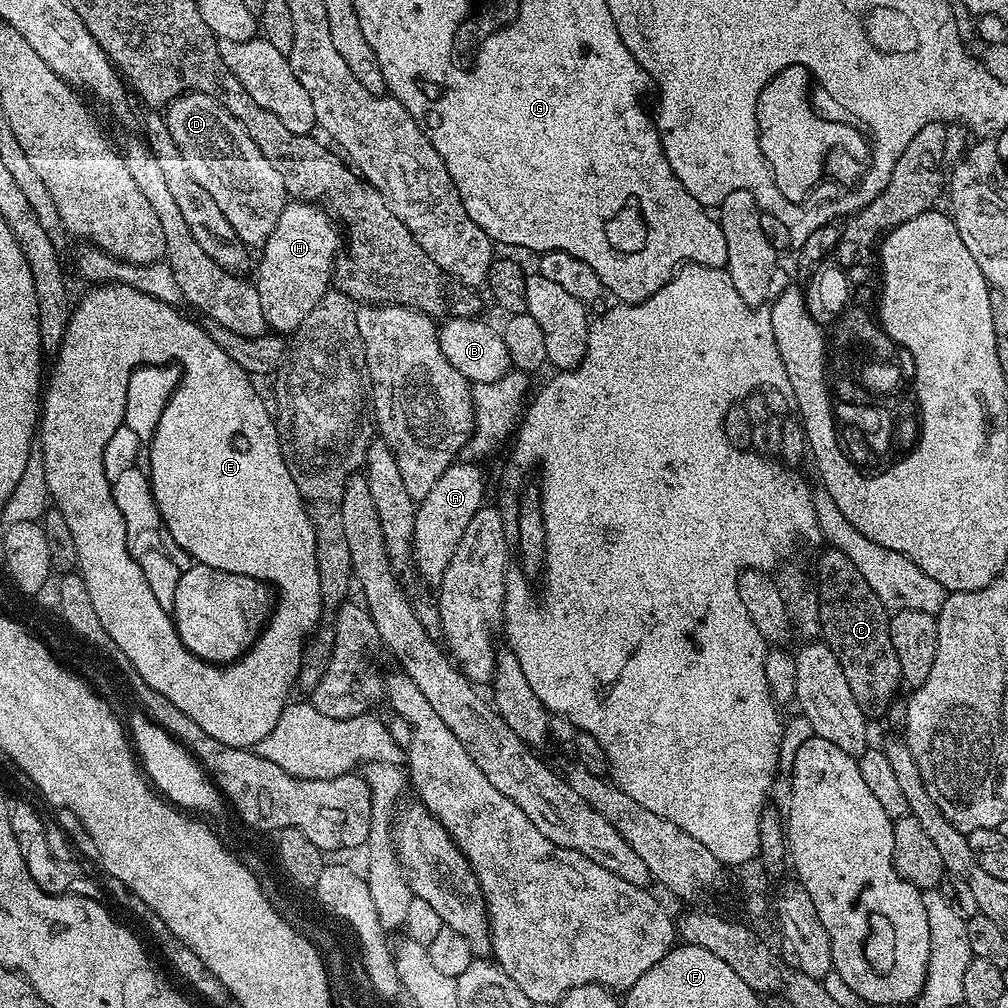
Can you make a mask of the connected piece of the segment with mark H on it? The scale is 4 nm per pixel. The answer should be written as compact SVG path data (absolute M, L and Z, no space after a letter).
M293 199L285 203L282 214L278 218L278 226L270 234L270 238L259 249L260 261L255 261L256 277L254 283L258 290L258 302L262 302L262 314L265 325L276 334L292 334L300 327L300 323L318 306L318 302L330 291L332 270L336 267L336 257L342 248L342 236L331 216L318 204L307 200Z

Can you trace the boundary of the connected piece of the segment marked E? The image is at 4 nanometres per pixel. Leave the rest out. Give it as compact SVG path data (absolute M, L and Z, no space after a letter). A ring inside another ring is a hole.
M101 284L91 290L93 292L86 293L81 298L80 304L78 300L78 303L73 307L72 317L66 326L66 334L62 338L60 352L54 358L53 364L56 365L53 366L52 373L49 376L47 373L46 383L42 388L42 403L38 421L38 446L42 450L42 466L46 466L48 495L51 503L62 514L62 518L66 518L66 526L70 526L70 534L74 534L74 547L78 550L78 558L76 559L78 574L86 582L86 590L90 593L90 603L94 605L94 614L98 614L98 622L102 622L102 630L106 630L106 634L110 634L114 646L118 646L121 657L129 660L130 666L142 678L142 682L146 682L146 686L150 686L155 692L162 694L162 698L170 698L170 702L174 702L174 706L178 706L178 710L182 710L182 714L186 714L186 718L194 718L194 722L198 722L198 726L202 726L202 730L206 730L206 734L210 734L210 738L218 738L218 742L226 742L226 746L255 749L256 744L262 742L266 738L266 734L270 734L270 730L274 730L274 725L278 722L278 714L282 714L285 704L289 703L288 691L293 691L296 676L300 672L300 664L304 661L306 641L317 631L316 623L320 620L320 612L322 613L320 587L318 586L318 558L314 546L314 526L304 509L302 494L298 494L298 486L294 486L294 478L290 478L290 470L286 470L286 462L280 449L280 434L274 427L273 413L270 411L269 405L267 408L264 405L263 398L256 393L255 386L251 384L253 381L250 379L249 373L244 372L242 366L238 366L233 362L230 354L225 354L204 333L203 327L199 323L195 324L194 321L187 320L180 313L181 309L179 307L162 302L150 294L142 294L125 284ZM169 362L179 363L182 369L180 382L177 384L175 392L166 402L166 410L162 410L162 418L158 418L156 433L153 434L150 441L152 449L148 452L148 466L146 465L147 471L150 473L153 498L156 499L157 508L160 511L163 531L168 533L170 538L186 554L192 556L195 563L212 566L217 570L229 571L231 574L249 575L250 578L265 580L279 596L255 644L240 659L223 666L200 660L195 654L191 653L179 640L173 617L161 606L158 606L158 601L154 598L153 591L150 590L146 575L142 572L139 559L132 556L130 550L127 549L126 524L123 521L122 514L119 513L118 506L115 505L112 482L106 478L102 460L106 442L113 437L114 430L123 425L124 422L126 386L130 386L130 374L138 366L167 364Z

